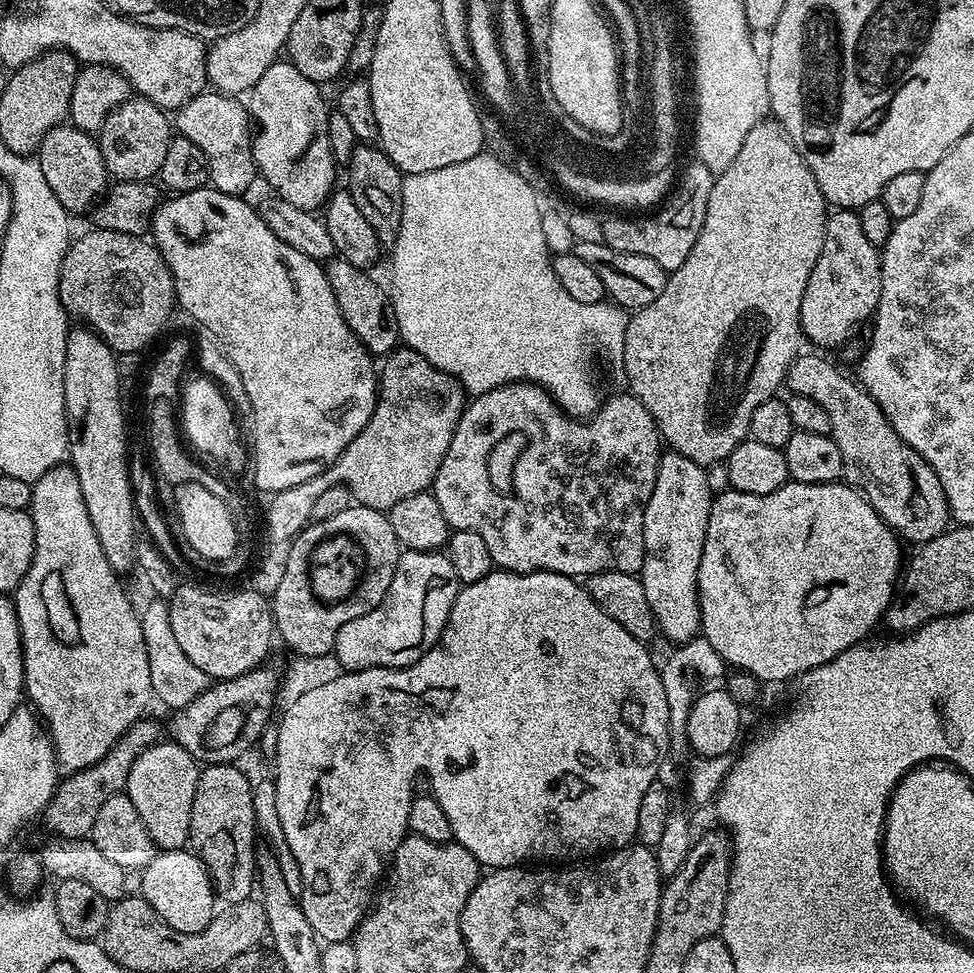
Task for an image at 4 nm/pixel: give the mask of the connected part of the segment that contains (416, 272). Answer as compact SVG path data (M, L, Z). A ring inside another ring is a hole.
M481 154L474 158L466 158L466 162L454 162L454 166L442 166L442 170L430 170L422 174L414 174L413 176L405 175L404 185L402 186L402 226L398 230L398 238L396 243L391 245L392 252L392 292L390 288L390 316L400 331L400 338L405 348L413 348L418 354L422 354L422 358L426 358L426 362L430 362L438 370L442 370L446 374L450 374L455 380L460 381L460 385L464 387L465 393L472 396L481 396L490 390L494 390L503 384L514 384L517 382L531 382L538 385L540 388L545 388L552 399L559 404L561 410L568 413L573 418L590 418L600 408L602 403L602 395L596 389L596 384L592 381L592 347L595 346L598 351L604 356L609 356L610 359L619 361L624 355L624 335L626 334L626 326L628 325L630 316L625 309L617 306L612 302L602 304L583 304L582 302L574 302L574 298L570 298L570 294L566 294L566 290L562 290L562 282L558 282L558 278L554 278L554 270L552 269L552 256L550 255L546 239L543 238L542 222L540 221L540 213L542 204L536 201L538 196L537 189L523 180L510 165L505 168L498 167L499 158L491 154Z

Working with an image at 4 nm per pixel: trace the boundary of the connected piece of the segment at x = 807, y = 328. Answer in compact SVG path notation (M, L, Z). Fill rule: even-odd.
M832 210L824 227L822 254L810 270L806 294L802 294L800 330L805 341L817 344L817 349L836 348L848 340L859 324L867 325L876 315L882 294L881 249L874 246L862 231L859 211Z

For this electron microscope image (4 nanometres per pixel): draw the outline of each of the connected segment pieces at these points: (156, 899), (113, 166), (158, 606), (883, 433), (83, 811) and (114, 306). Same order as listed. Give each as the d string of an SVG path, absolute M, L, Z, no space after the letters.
M191 850L157 851L156 857L139 873L139 895L166 922L166 926L174 926L174 930L182 930L182 934L198 934L210 926L210 922L218 911L218 897L212 889L212 880L204 863Z
M133 95L122 102L106 118L98 133L100 153L108 167L109 177L117 181L146 180L159 177L166 150L174 135L174 124L169 113L143 96Z
M153 597L152 601L142 608L140 617L142 634L147 646L153 697L172 708L171 710L185 708L209 687L210 678L183 653L182 646L179 645L170 625L169 608L165 599Z
M801 354L790 366L786 381L787 391L793 396L809 396L818 402L818 406L830 414L832 440L842 454L844 471L851 483L863 485L864 472L872 479L872 484L863 485L863 492L868 496L875 512L896 529L901 541L912 543L912 546L929 544L950 527L950 513L942 482L932 467L894 430L894 426L884 416L884 411L874 402L874 398L861 388L855 379L843 376L830 361L827 355L807 356Z
M141 718L138 722L134 722L134 726L130 726L126 734L122 734L122 738L118 738L118 742L114 742L114 746L94 766L73 772L57 783L52 801L42 813L42 820L48 823L52 834L65 840L82 840L91 837L94 818L98 818L98 810L102 810L102 802L125 791L128 775L136 759L144 753L145 748L149 748L151 744L161 739L159 726L148 719Z
M93 227L69 243L60 271L60 300L69 317L90 325L117 354L144 348L164 328L176 304L172 272L151 239Z

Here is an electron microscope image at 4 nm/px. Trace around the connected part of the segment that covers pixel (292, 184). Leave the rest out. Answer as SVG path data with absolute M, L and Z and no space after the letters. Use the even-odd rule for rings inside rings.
M280 58L268 67L262 78L258 78L246 100L246 107L254 121L252 149L259 175L264 176L277 197L313 213L323 209L337 187L338 163L332 156L328 137L330 108L324 105L324 96L320 92L323 92L321 85L306 78L306 74L302 74L302 70L298 70L287 59Z

